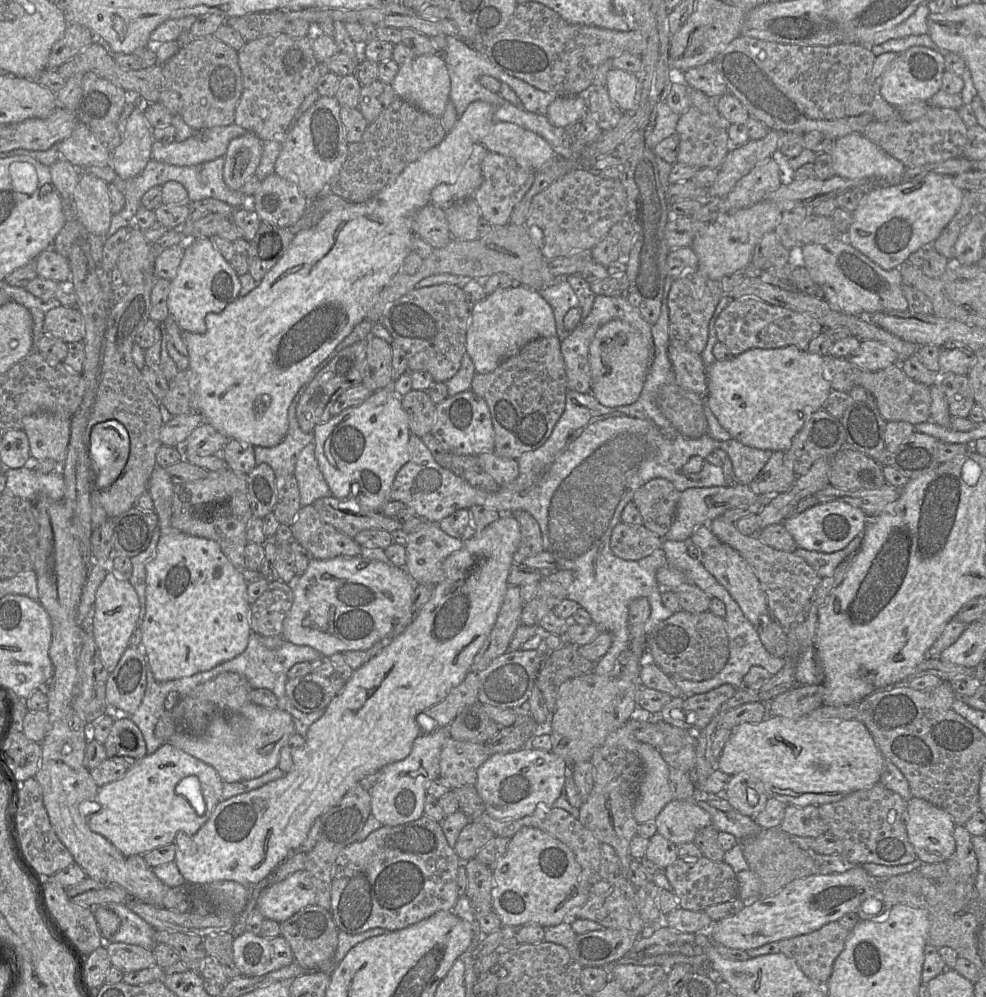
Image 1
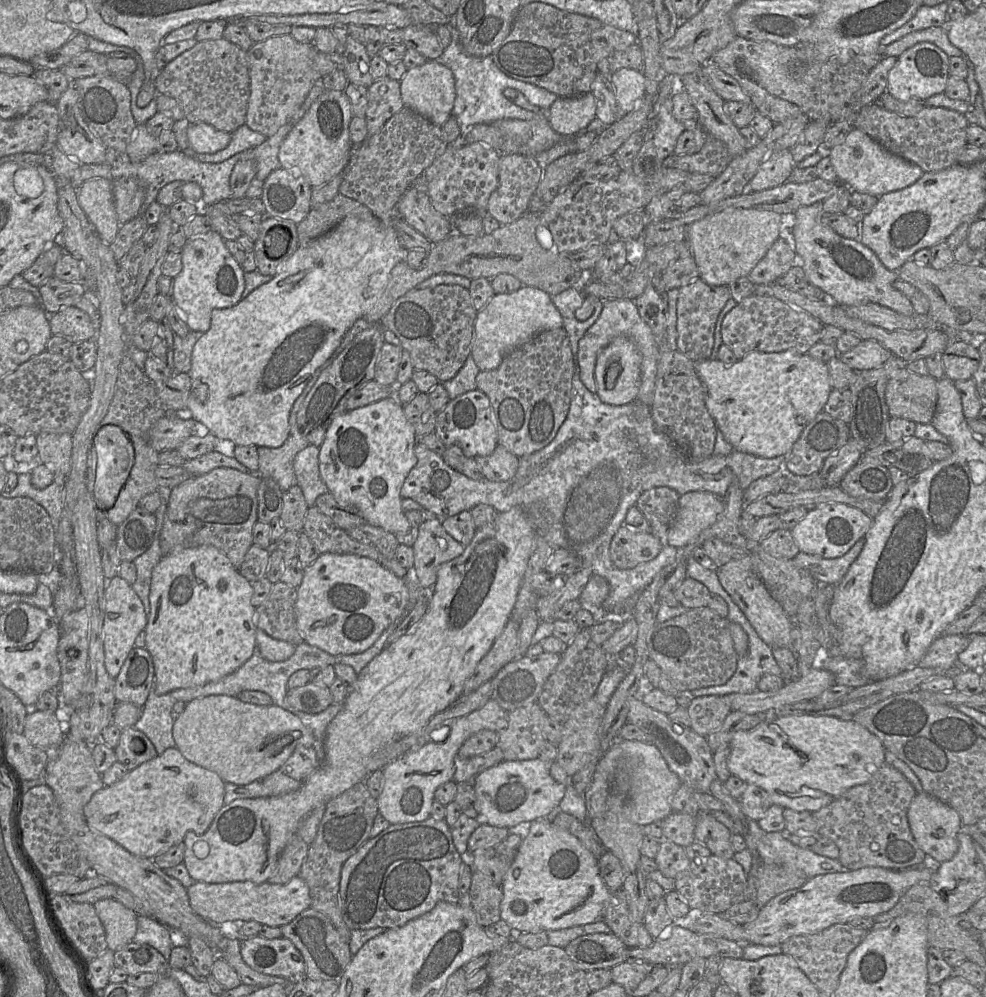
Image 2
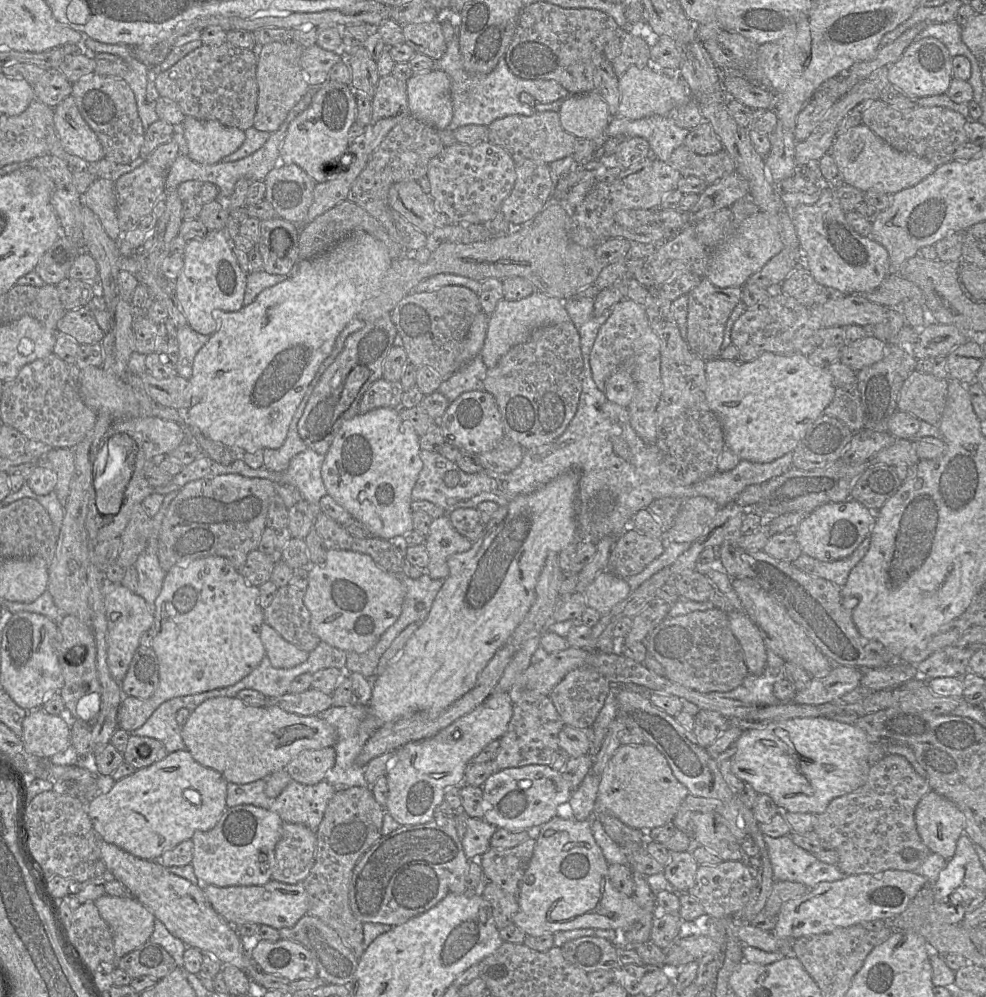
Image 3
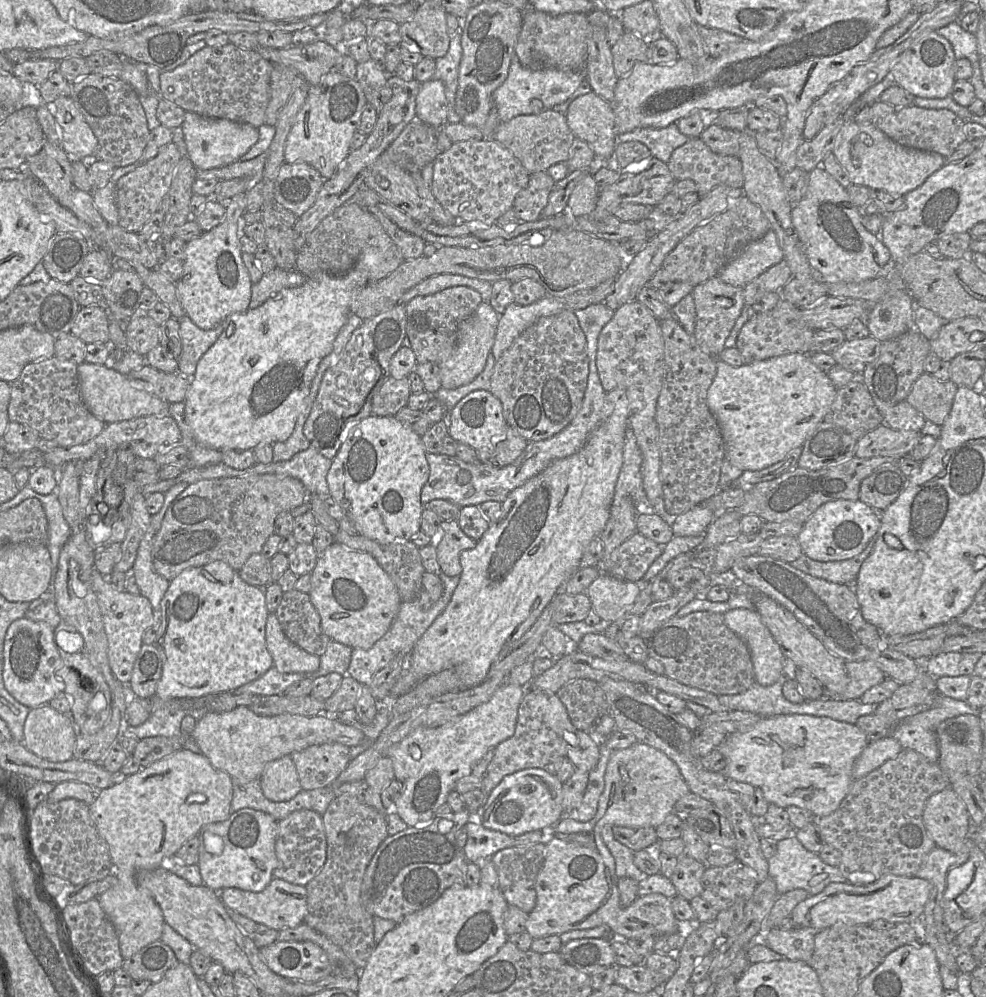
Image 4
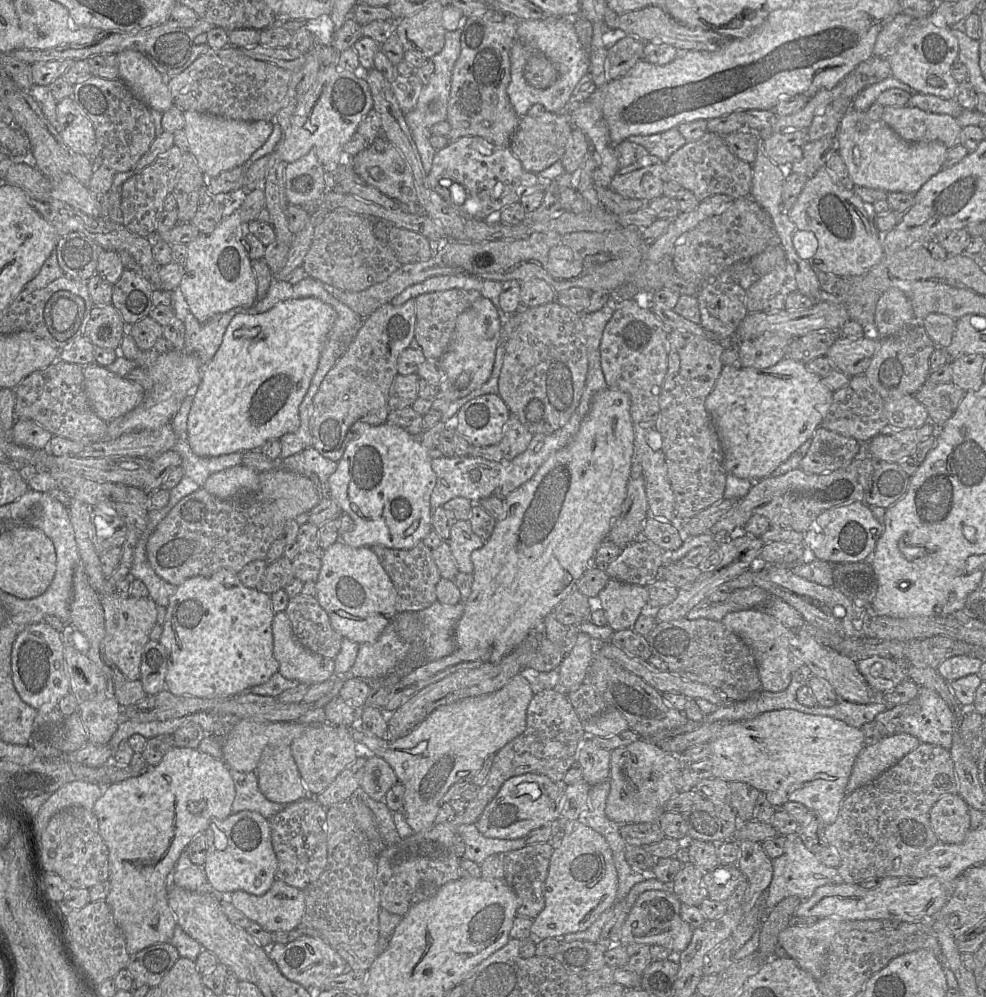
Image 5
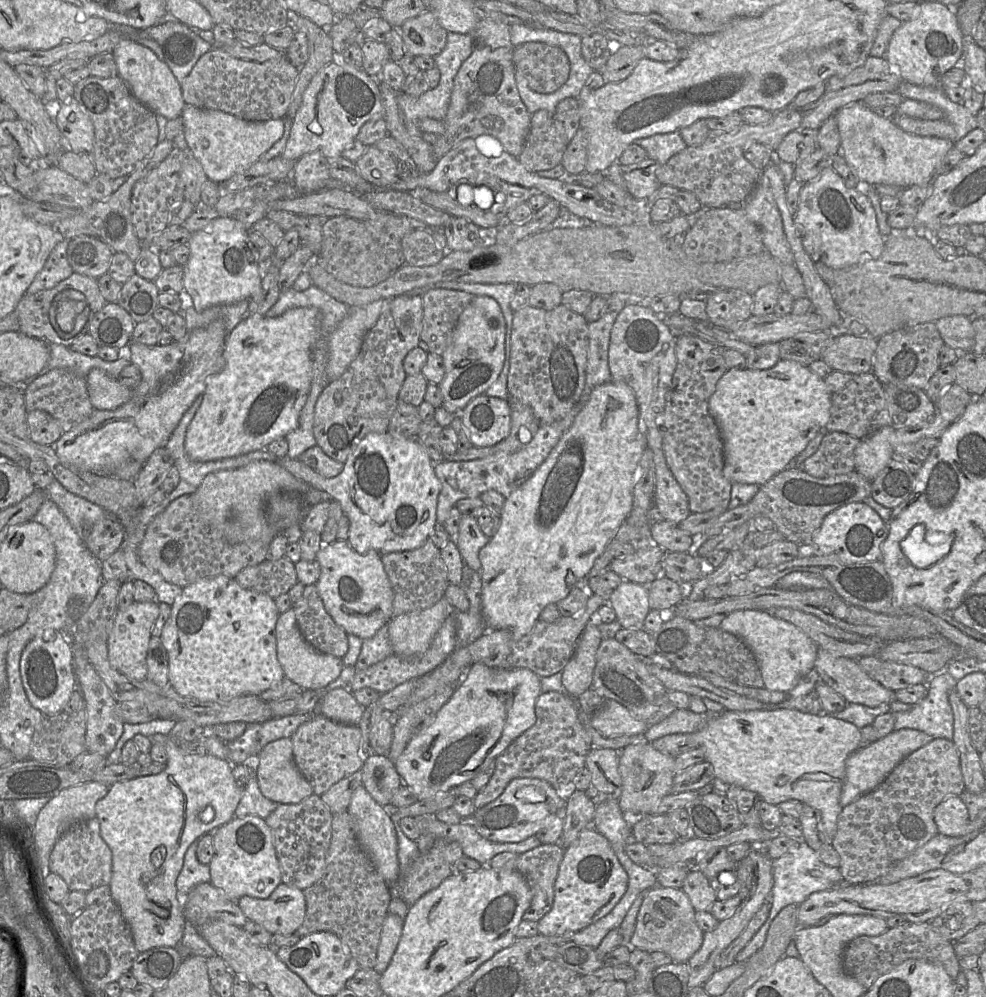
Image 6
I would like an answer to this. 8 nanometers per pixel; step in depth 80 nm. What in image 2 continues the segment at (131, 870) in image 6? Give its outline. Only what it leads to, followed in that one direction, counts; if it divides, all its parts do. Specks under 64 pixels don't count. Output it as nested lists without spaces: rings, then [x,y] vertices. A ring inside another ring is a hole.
[[[175,747],[166,749],[162,754],[159,754],[155,758],[141,764],[137,768],[129,771],[121,780],[110,785],[105,786],[98,790],[90,799],[88,804],[84,808],[84,814],[86,817],[87,825],[93,831],[96,831],[119,845],[125,848],[131,854],[138,857],[145,857],[153,859],[159,853],[165,851],[171,846],[183,841],[187,832],[192,831],[198,835],[201,835],[207,831],[215,816],[220,811],[224,804],[224,782],[214,771],[208,770],[201,766],[198,766],[189,760],[187,760]],[[113,898],[94,904],[104,930],[108,949],[113,952],[133,941],[137,931],[137,914]]]

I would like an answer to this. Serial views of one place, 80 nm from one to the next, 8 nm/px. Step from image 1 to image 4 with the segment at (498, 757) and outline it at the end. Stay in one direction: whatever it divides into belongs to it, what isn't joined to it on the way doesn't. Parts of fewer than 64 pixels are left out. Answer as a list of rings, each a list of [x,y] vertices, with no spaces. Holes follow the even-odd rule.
[[[528,768],[505,776],[481,809],[482,825],[515,837],[555,825],[563,817],[563,783],[541,768]]]

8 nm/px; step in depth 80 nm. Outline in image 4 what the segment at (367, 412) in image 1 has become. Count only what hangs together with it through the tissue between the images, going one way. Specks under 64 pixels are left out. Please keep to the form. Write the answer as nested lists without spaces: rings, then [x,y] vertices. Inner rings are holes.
[[[369,416],[359,421],[342,443],[327,473],[329,495],[354,522],[357,533],[382,544],[407,542],[420,532],[424,505],[421,490],[430,474],[421,436],[394,416]]]

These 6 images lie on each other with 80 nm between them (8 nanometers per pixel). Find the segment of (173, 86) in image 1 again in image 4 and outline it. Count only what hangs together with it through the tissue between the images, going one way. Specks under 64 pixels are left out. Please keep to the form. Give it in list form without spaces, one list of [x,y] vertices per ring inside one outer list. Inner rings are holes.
[[[231,42],[222,47],[207,45],[174,70],[161,73],[161,98],[175,103],[185,112],[247,123],[257,128],[265,124],[273,68],[274,65],[262,58],[256,49],[242,49]]]

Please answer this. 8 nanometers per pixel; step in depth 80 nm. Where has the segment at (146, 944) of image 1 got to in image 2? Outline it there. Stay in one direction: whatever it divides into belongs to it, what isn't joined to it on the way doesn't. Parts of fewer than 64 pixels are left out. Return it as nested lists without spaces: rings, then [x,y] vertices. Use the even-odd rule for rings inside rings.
[[[137,916],[137,931],[132,942],[149,945],[168,960],[172,948],[186,946],[187,938],[171,931],[154,918]]]

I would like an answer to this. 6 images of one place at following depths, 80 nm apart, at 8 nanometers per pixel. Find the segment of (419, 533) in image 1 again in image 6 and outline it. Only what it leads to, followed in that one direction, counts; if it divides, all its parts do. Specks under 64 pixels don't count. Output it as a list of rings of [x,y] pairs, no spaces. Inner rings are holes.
[[[462,515],[459,524],[456,546],[463,559],[463,565],[480,572],[479,551],[490,541],[480,529],[477,519],[472,515]]]

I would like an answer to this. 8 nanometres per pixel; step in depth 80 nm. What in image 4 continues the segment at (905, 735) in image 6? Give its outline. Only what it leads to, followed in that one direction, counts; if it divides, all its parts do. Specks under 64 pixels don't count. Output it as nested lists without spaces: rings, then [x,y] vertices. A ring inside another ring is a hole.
[[[892,735],[869,743],[854,763],[854,781],[866,776],[886,761],[896,758],[902,750],[901,743]]]

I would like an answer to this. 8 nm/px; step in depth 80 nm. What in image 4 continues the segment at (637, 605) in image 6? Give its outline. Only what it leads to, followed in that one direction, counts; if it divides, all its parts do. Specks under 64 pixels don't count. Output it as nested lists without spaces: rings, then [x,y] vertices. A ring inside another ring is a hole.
[[[602,572],[588,587],[593,610],[607,623],[625,617],[641,591],[642,583],[620,579]]]

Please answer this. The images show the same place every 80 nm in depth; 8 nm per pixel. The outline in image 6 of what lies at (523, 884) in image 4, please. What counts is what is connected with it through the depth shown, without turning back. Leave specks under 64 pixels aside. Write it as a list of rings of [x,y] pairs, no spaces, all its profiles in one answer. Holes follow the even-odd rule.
[[[541,844],[518,856],[515,869],[525,878],[532,893],[524,920],[538,922],[553,905],[554,883],[564,849],[558,844]]]

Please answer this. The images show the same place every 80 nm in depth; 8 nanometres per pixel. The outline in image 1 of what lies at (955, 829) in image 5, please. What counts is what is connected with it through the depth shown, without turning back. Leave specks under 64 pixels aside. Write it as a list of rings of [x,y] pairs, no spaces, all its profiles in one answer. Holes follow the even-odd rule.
[[[911,798],[905,826],[917,859],[925,863],[946,862],[956,850],[955,822],[944,809],[922,799]]]

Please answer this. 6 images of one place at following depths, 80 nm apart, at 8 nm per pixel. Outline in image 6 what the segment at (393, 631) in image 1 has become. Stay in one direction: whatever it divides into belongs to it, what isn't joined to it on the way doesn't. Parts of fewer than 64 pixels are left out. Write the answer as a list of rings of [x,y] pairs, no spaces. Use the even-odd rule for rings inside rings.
[[[337,539],[330,544],[323,544],[317,552],[316,560],[320,565],[320,576],[315,583],[319,598],[328,614],[347,634],[354,634],[361,639],[370,638],[393,617],[393,589],[379,552],[369,550],[361,554],[356,552],[347,540]]]

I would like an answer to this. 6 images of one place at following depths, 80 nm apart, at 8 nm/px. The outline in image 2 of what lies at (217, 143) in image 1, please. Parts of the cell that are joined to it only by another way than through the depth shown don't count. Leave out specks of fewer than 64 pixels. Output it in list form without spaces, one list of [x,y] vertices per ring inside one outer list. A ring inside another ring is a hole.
[[[244,124],[231,133],[231,140],[228,146],[216,153],[197,153],[191,148],[187,148],[183,152],[200,162],[219,163],[237,153],[259,146],[266,138],[263,134],[251,130]]]

